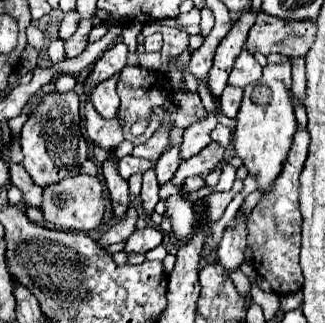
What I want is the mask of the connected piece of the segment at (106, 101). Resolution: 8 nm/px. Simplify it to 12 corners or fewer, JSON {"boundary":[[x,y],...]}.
{"boundary":[[118,75],[98,83],[90,101],[104,119],[116,117]]}

